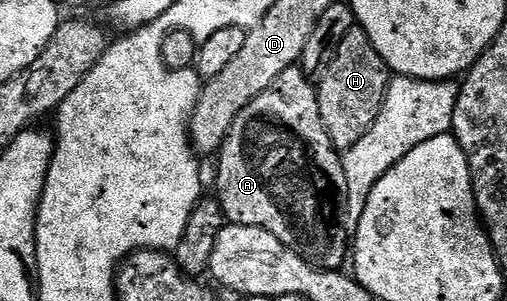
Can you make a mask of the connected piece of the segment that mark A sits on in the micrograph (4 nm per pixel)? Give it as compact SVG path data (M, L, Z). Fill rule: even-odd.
M294 66L283 70L283 74L279 74L279 78L275 78L259 98L255 98L255 102L246 106L239 118L235 118L229 137L216 157L215 196L221 201L228 223L267 230L308 264L341 270L351 256L347 174L343 174L341 157L342 153L338 152L323 126L314 81L300 66Z

